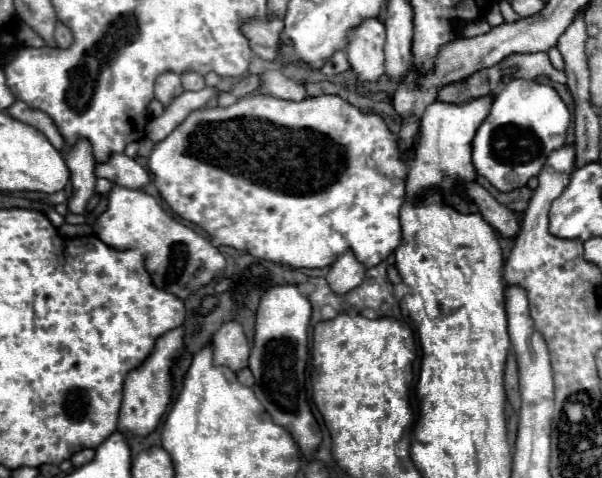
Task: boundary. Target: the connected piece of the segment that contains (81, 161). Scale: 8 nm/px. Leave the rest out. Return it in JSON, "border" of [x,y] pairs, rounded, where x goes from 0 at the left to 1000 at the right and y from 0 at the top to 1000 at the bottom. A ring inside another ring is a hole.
{"border":[[[130,293],[120,310],[113,310],[110,347],[116,356],[116,385],[120,385],[120,410],[113,418],[113,444],[136,448],[143,439],[143,427],[150,410],[156,406],[156,326],[146,293]]]}

